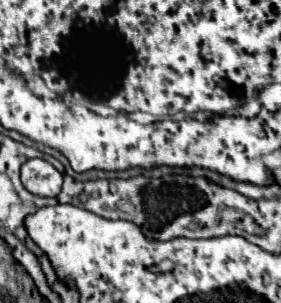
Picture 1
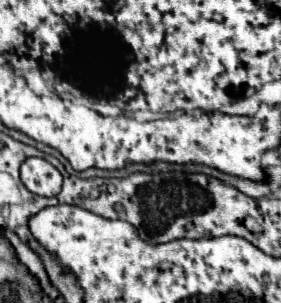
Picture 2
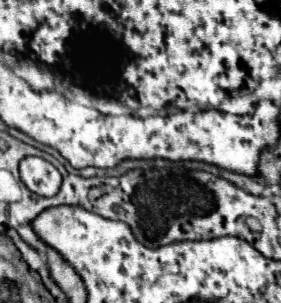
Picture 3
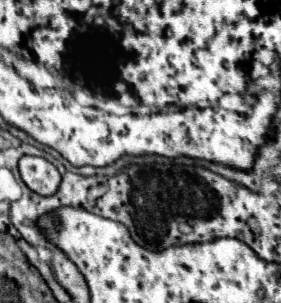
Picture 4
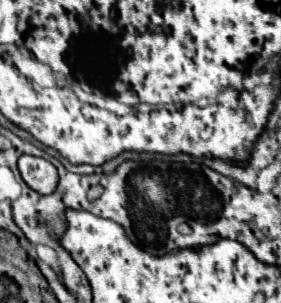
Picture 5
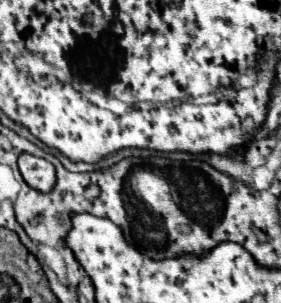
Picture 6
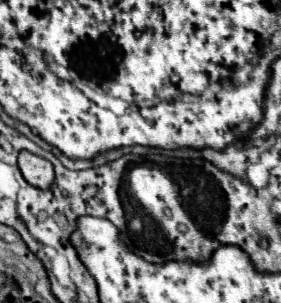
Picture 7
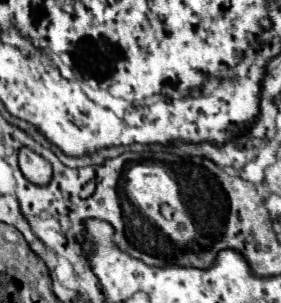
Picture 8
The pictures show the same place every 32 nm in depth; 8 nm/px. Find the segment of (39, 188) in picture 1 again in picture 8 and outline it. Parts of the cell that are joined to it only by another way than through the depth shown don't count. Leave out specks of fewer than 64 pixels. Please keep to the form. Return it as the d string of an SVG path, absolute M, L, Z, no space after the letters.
M22 148L20 150L18 164L20 164L20 170L22 170L24 178L30 180L32 184L46 186L52 180L52 166L50 166L50 162L44 160L42 156L34 154L30 148Z

